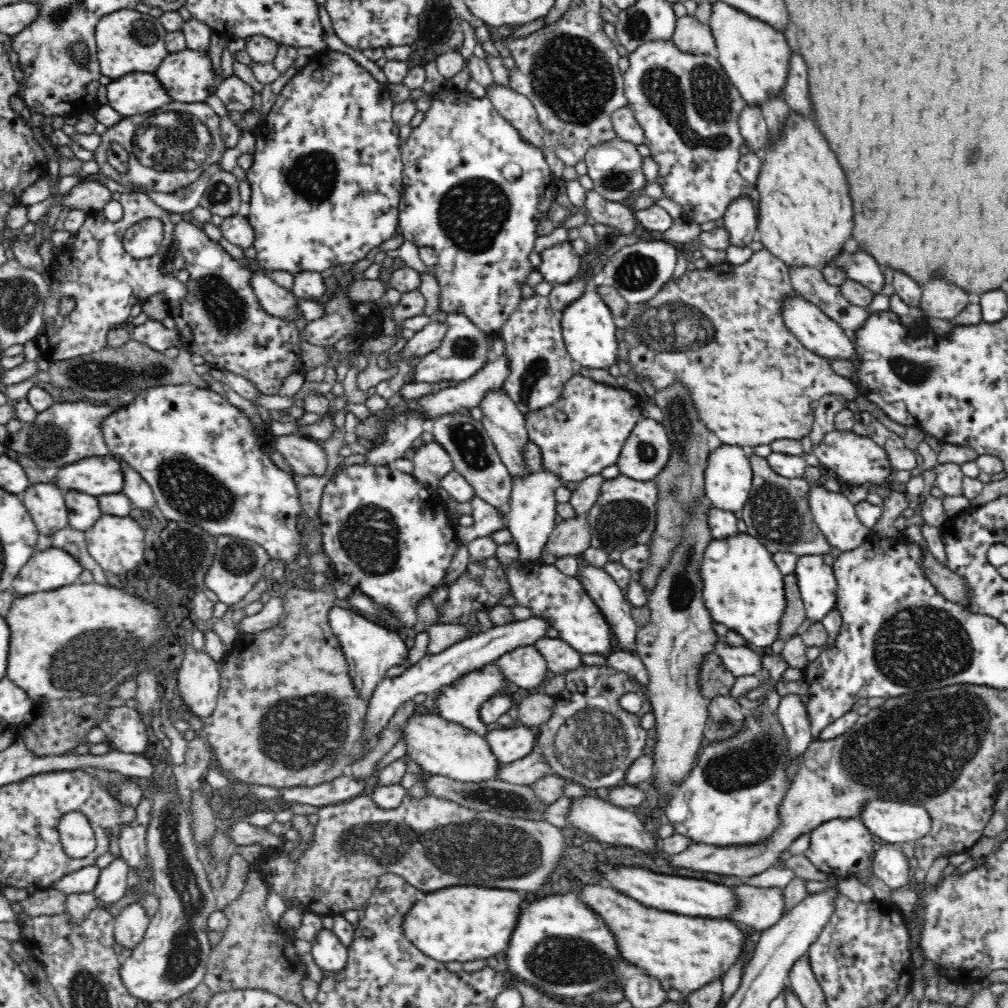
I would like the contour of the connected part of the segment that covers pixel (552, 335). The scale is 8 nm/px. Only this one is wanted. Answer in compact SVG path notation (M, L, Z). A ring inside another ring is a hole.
M534 294L520 303L520 306L512 312L508 322L496 333L497 337L501 337L504 340L504 353L510 359L510 374L508 374L502 389L508 395L509 400L524 415L528 414L528 412L544 411L544 408L552 407L552 404L556 404L560 400L560 396L562 396L566 382L576 374L577 365L568 354L561 332L561 318L561 313L552 308L548 297Z

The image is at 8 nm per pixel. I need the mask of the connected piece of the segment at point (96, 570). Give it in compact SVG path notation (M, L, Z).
M68 524L66 528L54 532L52 546L59 546L59 548L68 550L79 561L83 569L93 573L94 582L106 584L106 578L104 578L104 574L106 573L98 567L98 564L92 559L91 554L88 553L85 532L77 530Z

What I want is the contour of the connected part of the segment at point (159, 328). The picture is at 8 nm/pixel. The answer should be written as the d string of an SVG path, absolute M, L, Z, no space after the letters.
M152 318L140 326L133 326L131 336L133 340L145 344L156 352L163 352L170 346L182 348L176 330L168 330L160 321L155 321Z

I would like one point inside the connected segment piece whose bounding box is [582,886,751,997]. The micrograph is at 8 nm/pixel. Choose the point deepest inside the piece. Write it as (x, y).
(685, 954)

